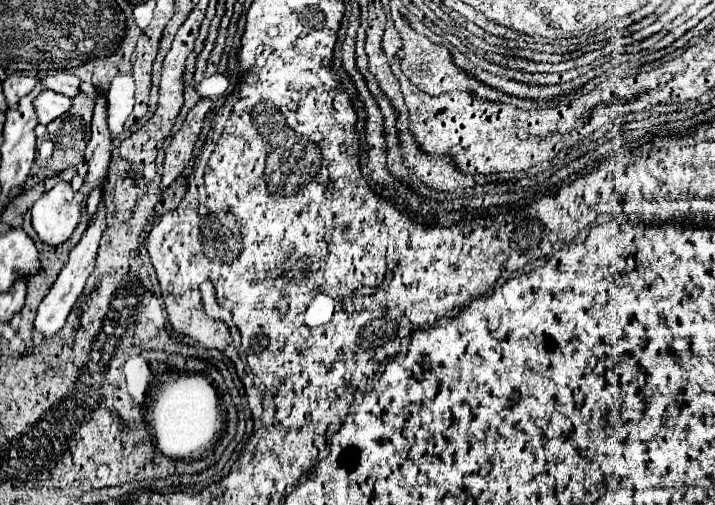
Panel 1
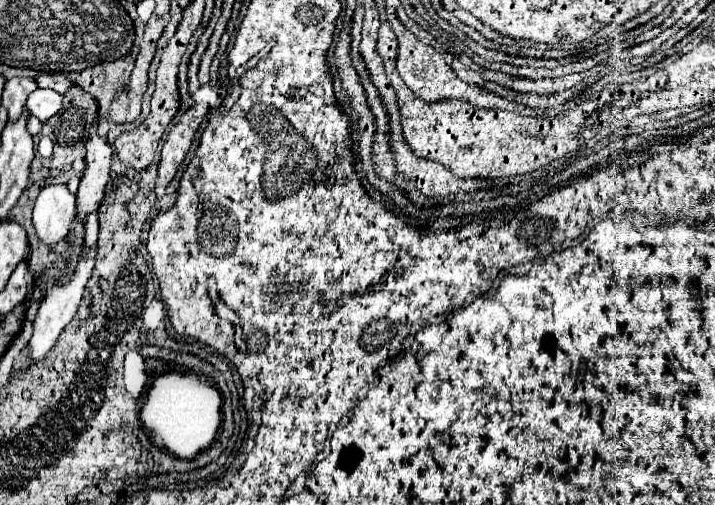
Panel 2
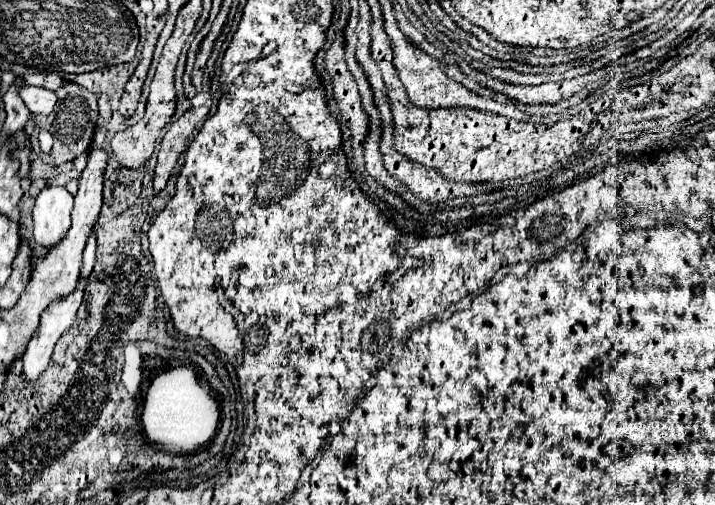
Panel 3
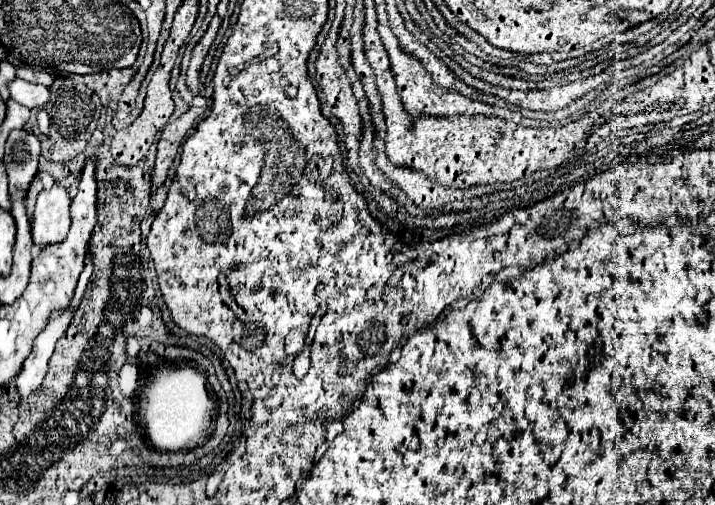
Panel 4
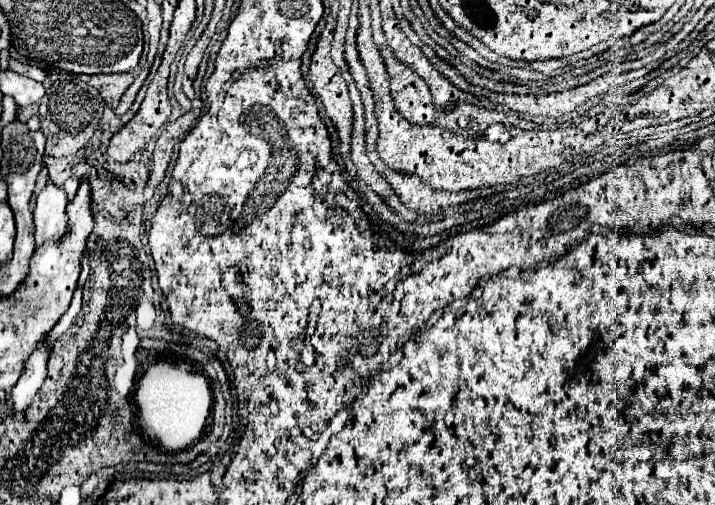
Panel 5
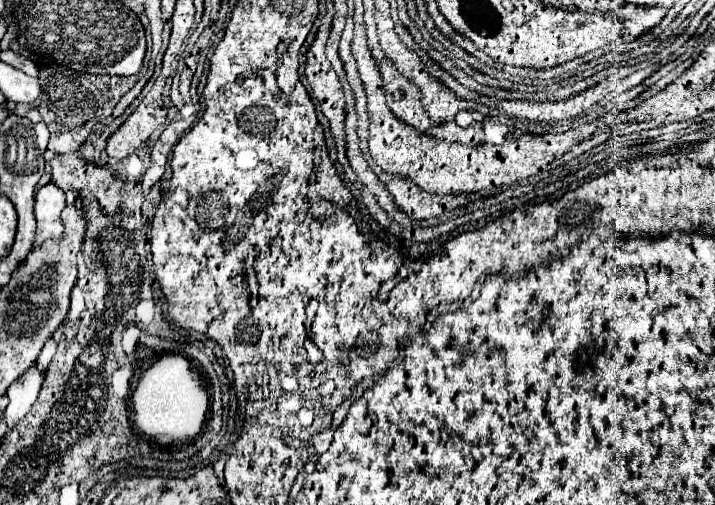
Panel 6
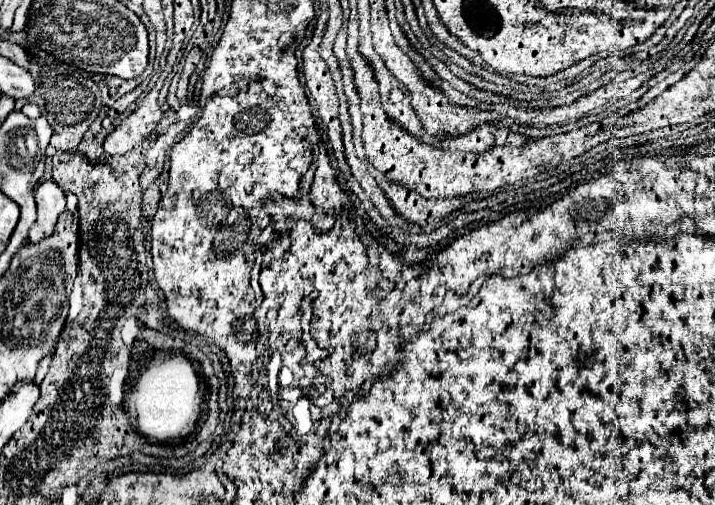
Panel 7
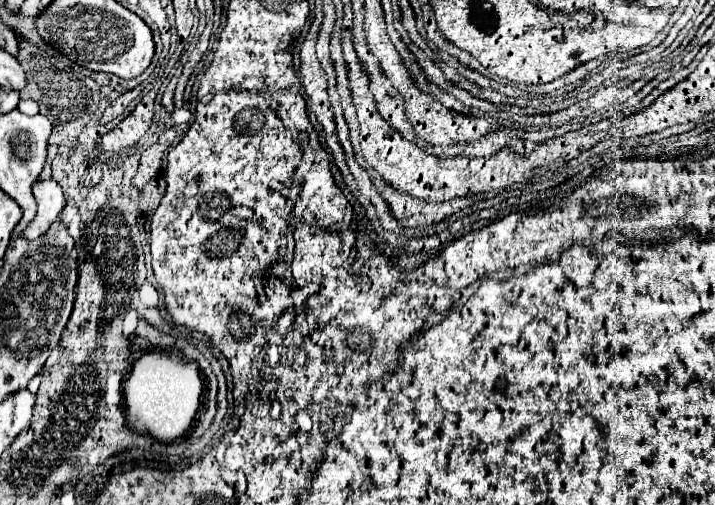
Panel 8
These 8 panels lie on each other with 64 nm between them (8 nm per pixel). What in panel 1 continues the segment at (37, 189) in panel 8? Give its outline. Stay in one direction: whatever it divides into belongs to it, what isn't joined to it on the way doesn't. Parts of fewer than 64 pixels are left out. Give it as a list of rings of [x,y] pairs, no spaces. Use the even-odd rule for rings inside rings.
[[[58,182],[32,206],[32,226],[46,244],[62,244],[80,220],[80,202],[68,182]]]

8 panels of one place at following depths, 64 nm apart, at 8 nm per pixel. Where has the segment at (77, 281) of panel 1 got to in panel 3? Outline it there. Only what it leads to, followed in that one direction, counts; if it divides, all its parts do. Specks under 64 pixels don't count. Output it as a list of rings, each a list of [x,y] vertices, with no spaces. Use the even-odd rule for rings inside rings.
[[[80,280],[76,290],[70,296],[58,302],[52,302],[52,306],[44,310],[40,318],[40,328],[32,336],[28,350],[22,356],[22,362],[24,362],[22,376],[26,384],[34,382],[48,368],[48,362],[58,338],[72,326],[76,318],[76,312],[82,302],[82,292],[84,292],[84,282]]]

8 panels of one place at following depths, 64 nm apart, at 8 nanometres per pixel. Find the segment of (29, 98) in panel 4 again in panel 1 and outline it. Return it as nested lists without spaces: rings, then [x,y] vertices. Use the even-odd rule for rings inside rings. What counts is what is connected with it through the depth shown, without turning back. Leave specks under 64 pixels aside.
[[[42,90],[38,98],[34,98],[34,110],[38,114],[40,124],[48,124],[70,108],[70,98],[52,90]]]

